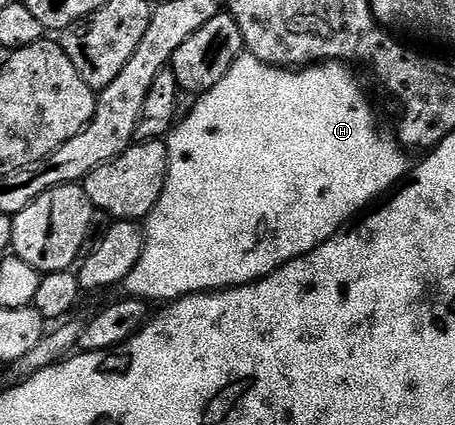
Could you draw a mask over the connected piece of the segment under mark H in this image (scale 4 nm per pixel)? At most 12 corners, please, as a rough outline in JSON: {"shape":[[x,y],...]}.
{"shape":[[246,52],[121,283],[250,286],[407,177],[342,62]]}

